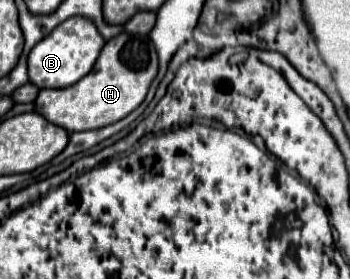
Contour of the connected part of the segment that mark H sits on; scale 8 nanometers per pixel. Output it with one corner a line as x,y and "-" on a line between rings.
120,33
106,41
92,71
78,83
64,89
42,89
34,101
34,111
68,133
100,129
132,113
144,101
156,73
158,59
152,41
146,35

